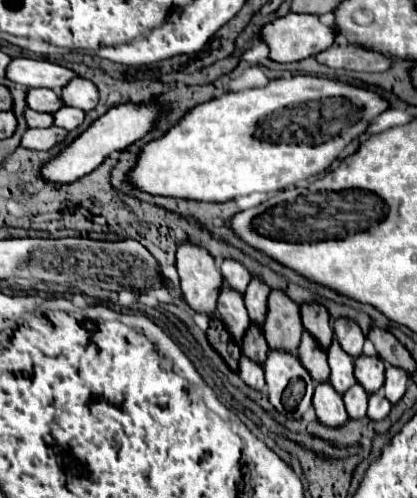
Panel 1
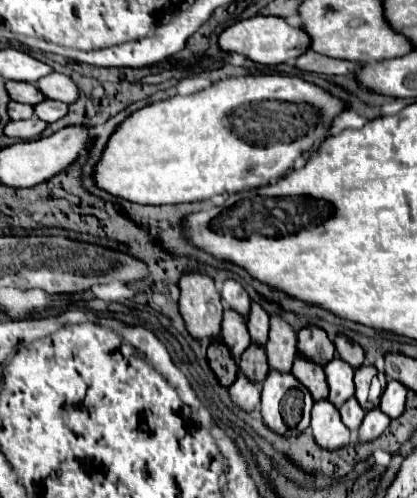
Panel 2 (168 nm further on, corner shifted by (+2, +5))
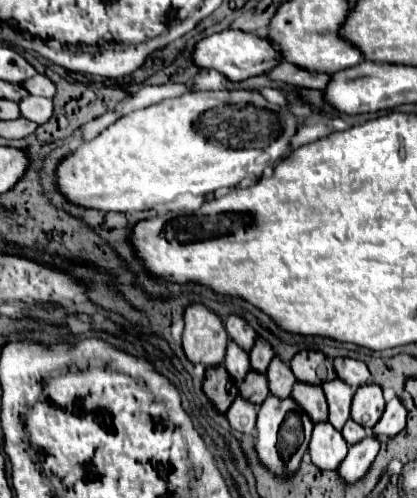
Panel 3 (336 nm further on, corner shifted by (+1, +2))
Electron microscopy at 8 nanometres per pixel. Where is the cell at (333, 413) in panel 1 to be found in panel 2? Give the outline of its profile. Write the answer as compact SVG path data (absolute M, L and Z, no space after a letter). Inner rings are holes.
M317 401L311 411L311 431L317 445L321 445L325 451L337 451L345 445L349 445L351 431L343 425L339 411L333 409L333 405L325 401Z

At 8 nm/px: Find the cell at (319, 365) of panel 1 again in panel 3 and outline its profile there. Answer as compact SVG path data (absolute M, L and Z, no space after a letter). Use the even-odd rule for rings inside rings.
M296 382L292 388L292 398L298 400L298 404L302 404L312 422L322 422L328 418L328 404L320 386Z

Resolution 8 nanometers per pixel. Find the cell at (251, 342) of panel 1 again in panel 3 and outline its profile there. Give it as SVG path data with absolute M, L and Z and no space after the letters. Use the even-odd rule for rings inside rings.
M250 370L250 372L246 374L246 378L244 378L244 382L238 386L238 390L240 390L240 394L242 394L246 400L250 400L250 402L256 404L256 406L260 406L260 404L266 400L266 396L270 394L266 376L260 374L260 372L254 372L254 370Z

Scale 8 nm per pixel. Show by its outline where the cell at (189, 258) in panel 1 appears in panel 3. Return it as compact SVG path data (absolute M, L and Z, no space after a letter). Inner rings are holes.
M192 302L184 312L184 322L186 322L186 326L184 326L184 334L182 334L182 346L184 346L188 360L194 364L218 366L226 354L226 342L228 342L228 334L222 326L220 316L214 310L210 310L208 306L204 306L200 302Z

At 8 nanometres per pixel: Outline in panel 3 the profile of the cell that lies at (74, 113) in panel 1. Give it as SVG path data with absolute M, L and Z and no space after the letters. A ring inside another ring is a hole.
M26 96L26 100L20 100L20 112L24 118L36 122L36 124L44 124L52 118L54 106L52 100L48 98L38 98L38 96Z

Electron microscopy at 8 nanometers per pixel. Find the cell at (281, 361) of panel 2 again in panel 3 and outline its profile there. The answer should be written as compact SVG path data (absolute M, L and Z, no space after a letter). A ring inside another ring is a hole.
M276 354L266 370L266 376L268 376L268 386L270 386L270 394L274 396L290 396L292 392L292 386L296 382L294 378L294 372L290 370L290 366Z

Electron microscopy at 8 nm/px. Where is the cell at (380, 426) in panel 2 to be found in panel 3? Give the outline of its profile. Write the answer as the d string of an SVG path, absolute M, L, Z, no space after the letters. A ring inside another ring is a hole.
M368 432L368 436L366 436L362 442L350 446L348 456L344 458L344 462L342 462L340 468L338 468L340 476L342 476L344 480L348 480L348 482L360 480L360 478L366 474L366 470L370 468L370 464L372 464L372 460L376 458L378 450L380 450L380 440L378 440L378 436L374 436L372 432Z

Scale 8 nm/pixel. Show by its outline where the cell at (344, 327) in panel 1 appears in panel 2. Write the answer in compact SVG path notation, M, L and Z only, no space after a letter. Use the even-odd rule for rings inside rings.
M337 337L335 347L337 347L337 355L345 363L349 363L353 369L359 369L363 365L365 355L363 355L363 349L357 343L351 343L347 337Z

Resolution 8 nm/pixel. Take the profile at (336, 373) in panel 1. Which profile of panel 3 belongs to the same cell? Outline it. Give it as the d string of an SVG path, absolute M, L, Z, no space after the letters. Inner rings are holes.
M336 378L336 380L322 384L322 390L326 394L328 408L330 408L328 422L336 430L340 430L346 424L346 420L350 418L350 402L352 402L352 396L354 396L354 388L350 384L346 384L344 380Z

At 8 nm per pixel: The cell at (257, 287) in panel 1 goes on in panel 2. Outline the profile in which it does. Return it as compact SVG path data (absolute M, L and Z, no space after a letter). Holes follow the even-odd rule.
M257 303L251 305L251 315L247 317L247 329L249 329L251 341L259 347L265 347L265 341L269 335L269 315Z

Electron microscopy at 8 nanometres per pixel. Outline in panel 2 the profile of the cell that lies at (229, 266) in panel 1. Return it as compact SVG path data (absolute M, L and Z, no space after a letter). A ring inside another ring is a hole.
M227 279L227 281L223 283L221 299L227 303L227 307L231 307L233 311L237 311L239 315L243 315L243 317L249 315L251 299L249 299L249 295L243 291L243 287L241 287L237 281Z

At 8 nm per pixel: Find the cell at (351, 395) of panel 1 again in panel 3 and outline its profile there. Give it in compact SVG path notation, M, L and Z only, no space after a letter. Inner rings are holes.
M352 418L344 424L344 428L342 428L342 436L344 436L344 440L348 442L348 444L356 444L356 442L360 442L364 436L366 436L366 428L364 426L360 426L358 422L354 422Z

